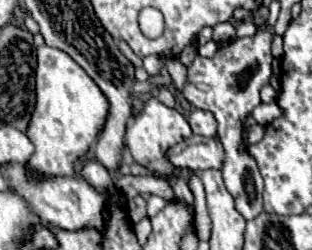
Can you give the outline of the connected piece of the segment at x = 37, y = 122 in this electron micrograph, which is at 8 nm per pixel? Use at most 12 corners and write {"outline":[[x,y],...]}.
{"outline":[[36,49],[28,169],[72,177],[108,99],[64,51]]}

